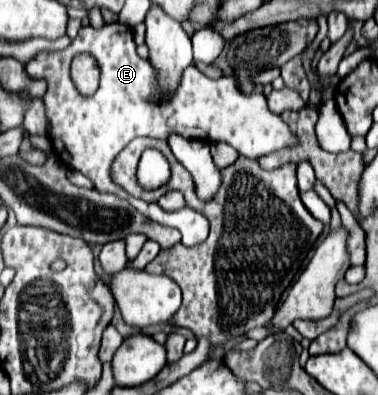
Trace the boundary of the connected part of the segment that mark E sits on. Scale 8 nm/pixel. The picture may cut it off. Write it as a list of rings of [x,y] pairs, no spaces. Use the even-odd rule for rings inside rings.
[[[120,22],[114,24],[106,24],[100,30],[86,26],[78,32],[76,40],[60,52],[38,52],[28,64],[26,64],[26,72],[34,78],[44,78],[48,80],[48,92],[44,94],[44,104],[46,104],[46,116],[48,116],[48,132],[50,132],[50,140],[54,144],[54,150],[58,152],[60,160],[64,162],[66,168],[72,170],[80,170],[84,176],[88,176],[94,182],[94,188],[98,188],[100,192],[110,192],[116,194],[122,200],[128,200],[136,210],[140,210],[146,218],[162,224],[162,226],[170,226],[180,230],[182,234],[182,242],[184,244],[200,244],[206,240],[208,236],[208,220],[204,216],[200,216],[198,210],[192,208],[182,208],[182,212],[166,212],[162,210],[158,204],[148,204],[144,200],[132,198],[130,194],[126,194],[120,186],[116,186],[110,178],[110,164],[112,160],[118,156],[118,152],[136,136],[152,136],[152,138],[168,138],[170,132],[178,132],[186,138],[198,138],[198,140],[206,140],[206,142],[228,142],[232,144],[240,154],[248,156],[248,158],[258,158],[262,154],[270,154],[282,146],[290,146],[294,144],[294,136],[288,130],[288,126],[280,120],[278,114],[272,114],[270,108],[266,106],[266,98],[260,92],[250,92],[244,94],[234,76],[222,76],[218,80],[208,78],[206,74],[202,74],[194,64],[186,68],[186,72],[182,72],[182,80],[178,84],[178,88],[174,88],[172,92],[166,92],[164,98],[154,98],[152,102],[152,94],[156,92],[158,86],[158,72],[152,68],[152,64],[148,60],[142,60],[136,54],[136,44],[132,38],[132,30]],[[86,52],[90,56],[94,56],[98,60],[100,66],[100,86],[96,90],[96,94],[92,96],[82,96],[78,92],[78,88],[74,86],[72,78],[70,78],[70,62],[74,58],[74,54]]]

